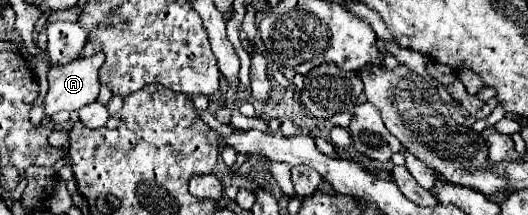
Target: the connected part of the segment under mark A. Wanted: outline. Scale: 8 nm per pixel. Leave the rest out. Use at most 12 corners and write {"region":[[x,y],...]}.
{"region":[[103,55],[49,67],[45,113],[79,111],[99,95]]}

